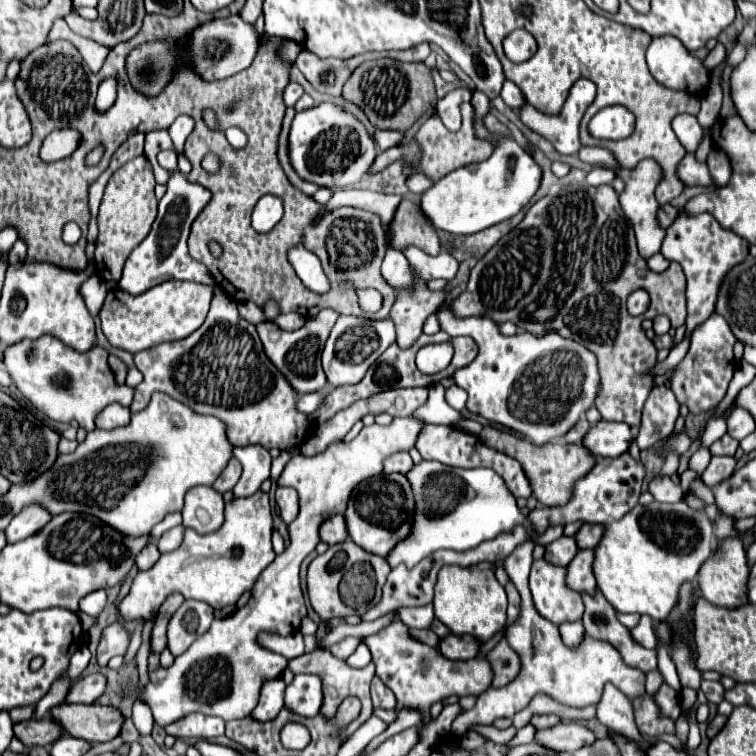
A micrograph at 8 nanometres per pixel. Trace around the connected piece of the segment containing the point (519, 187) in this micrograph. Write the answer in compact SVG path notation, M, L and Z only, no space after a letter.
M475 91L471 107L475 113L473 129L481 129L481 139L489 139L493 143L493 155L483 163L471 163L451 171L451 175L439 179L419 199L421 213L427 217L427 221L435 229L447 231L451 235L473 235L517 215L521 207L529 203L541 183L541 167L525 149L521 149L514 139L485 131L483 117L489 113L487 95Z

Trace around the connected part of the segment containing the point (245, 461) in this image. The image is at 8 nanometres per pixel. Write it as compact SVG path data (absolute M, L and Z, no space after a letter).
M247 445L247 447L235 447L233 457L239 459L239 463L243 465L243 475L233 487L233 495L235 497L253 495L255 491L259 491L261 483L269 479L271 471L269 451L261 445Z

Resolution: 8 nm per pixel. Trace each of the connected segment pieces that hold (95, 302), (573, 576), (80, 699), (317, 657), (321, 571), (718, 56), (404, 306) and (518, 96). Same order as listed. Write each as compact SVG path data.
M91 275L89 279L83 281L83 285L79 287L79 293L81 293L83 301L87 303L87 309L89 309L89 313L93 315L93 319L97 319L97 311L99 311L99 307L103 305L105 295L107 295L105 281L99 279L97 275Z
M583 549L579 551L579 555L575 555L575 559L571 559L571 563L567 565L567 577L565 577L565 583L569 589L581 595L583 593L595 595L597 583L595 583L595 577L591 575L591 563L593 563L593 549Z
M101 673L87 675L69 687L67 703L93 703L105 689L105 677Z
M317 647L317 649L311 651L311 653L305 653L305 655L301 655L301 657L291 659L291 661L289 661L289 669L291 669L293 673L313 673L313 675L319 675L319 679L321 679L321 683L323 683L323 695L325 695L325 697L323 697L325 703L323 703L323 707L321 707L321 715L325 715L325 719L335 717L337 707L341 705L341 701L343 701L345 697L357 697L357 699L361 701L361 713L359 713L359 717L353 719L349 725L345 725L345 727L339 729L339 737L341 737L343 743L373 715L369 685L371 685L371 679L373 679L373 675L375 675L375 665L367 665L367 667L363 667L363 669L353 669L353 667L349 667L345 661L333 657L333 655L329 653L329 649Z
M345 541L345 543L337 543L337 545L331 545L323 555L317 555L311 563L309 563L309 569L307 569L307 595L309 595L309 601L311 601L311 607L315 609L315 613L321 617L321 623L327 623L329 619L333 617L339 617L339 619L345 619L347 615L355 615L357 611L347 607L341 597L339 597L339 591L337 591L337 585L341 581L341 575L345 571L345 567L351 567L353 563L357 561L369 561L375 569L375 575L377 575L377 601L378 603L382 597L382 587L387 580L387 575L391 571L391 567L387 567L387 561L379 555L373 555L373 553L367 553L363 551L359 545L355 545L353 541Z
M717 45L713 51L709 51L709 55L703 59L703 65L705 65L705 69L713 69L713 67L717 67L723 59L725 59L725 55L727 55L727 51L725 51L725 47L723 45Z
M415 279L415 291L399 291L397 301L389 313L397 327L397 343L401 349L411 347L411 343L421 335L425 319L441 309L445 303L445 291L429 291L423 281Z
M506 80L505 83L503 83L500 96L511 109L519 109L521 105L525 105L523 93L519 91L519 87L515 87L509 80Z

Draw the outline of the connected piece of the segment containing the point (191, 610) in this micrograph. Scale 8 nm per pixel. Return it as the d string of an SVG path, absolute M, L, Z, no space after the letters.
M183 601L183 605L175 611L175 615L169 621L169 643L173 655L181 655L189 649L189 645L201 637L213 621L213 609L203 601Z

